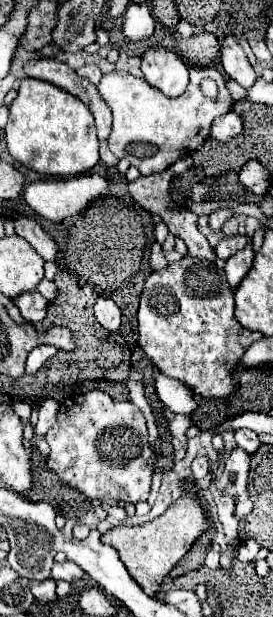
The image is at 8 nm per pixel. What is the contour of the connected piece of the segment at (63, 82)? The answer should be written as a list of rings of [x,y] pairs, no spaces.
[[[38,59],[38,61],[30,61],[24,67],[28,77],[40,79],[40,81],[48,81],[64,91],[68,91],[70,95],[78,97],[94,115],[96,119],[96,129],[98,129],[98,139],[106,141],[110,135],[110,127],[112,127],[112,113],[108,109],[108,105],[104,103],[104,99],[100,97],[100,93],[96,91],[96,87],[82,79],[76,71],[72,71],[68,65],[52,61],[52,59]]]

